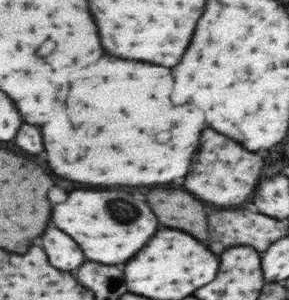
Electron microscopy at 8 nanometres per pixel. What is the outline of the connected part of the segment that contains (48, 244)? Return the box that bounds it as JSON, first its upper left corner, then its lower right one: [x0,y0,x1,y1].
[41,229,85,271]

